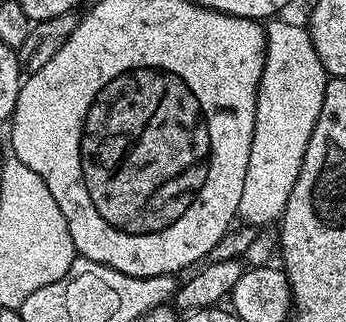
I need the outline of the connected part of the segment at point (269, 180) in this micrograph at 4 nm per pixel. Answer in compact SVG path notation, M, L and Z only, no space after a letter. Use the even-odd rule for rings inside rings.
M274 17L264 24L265 28L265 64L261 84L257 86L257 108L255 109L255 133L251 137L251 157L247 161L247 177L243 181L243 197L239 197L238 216L249 223L257 225L273 225L280 220L285 212L287 197L291 197L291 189L295 189L295 181L299 177L299 169L303 165L303 153L307 153L307 141L311 141L311 129L315 129L315 121L319 121L319 109L323 109L323 93L327 89L330 76L327 74L323 61L319 61L319 53L315 53L313 39L304 26L297 23L288 23L285 17Z

